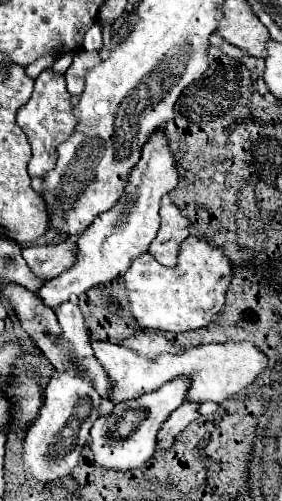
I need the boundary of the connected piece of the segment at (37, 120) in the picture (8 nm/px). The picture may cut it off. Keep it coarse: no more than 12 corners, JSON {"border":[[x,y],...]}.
{"border":[[49,69],[17,111],[43,179],[79,121],[65,77]]}

